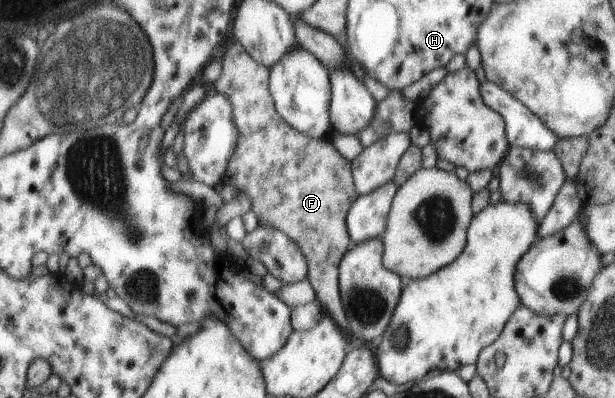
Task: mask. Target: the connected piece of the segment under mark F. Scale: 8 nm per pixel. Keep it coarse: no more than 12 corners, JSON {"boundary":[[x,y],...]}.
{"boundary":[[237,41],[214,87],[237,126],[223,182],[299,246],[348,326],[352,162],[282,120],[270,70]]}

